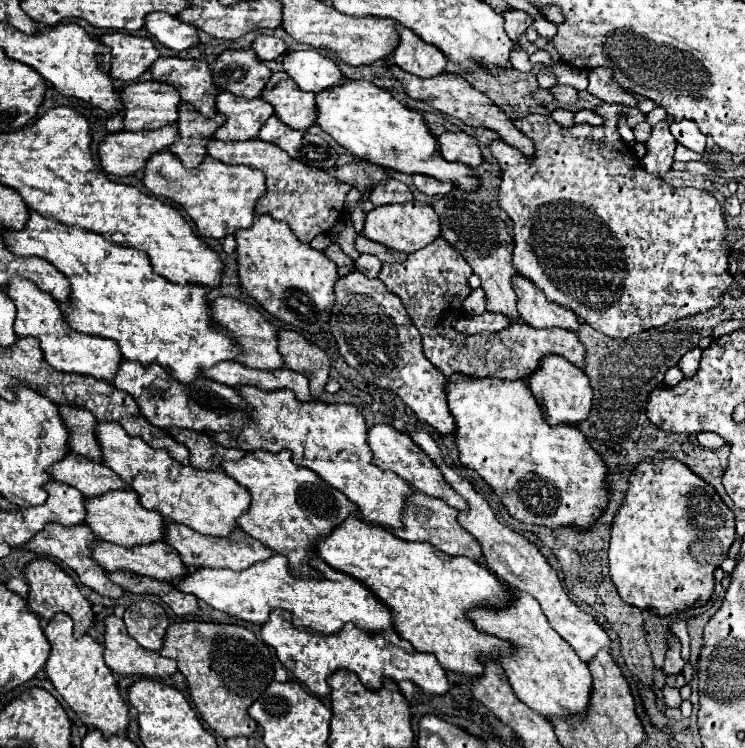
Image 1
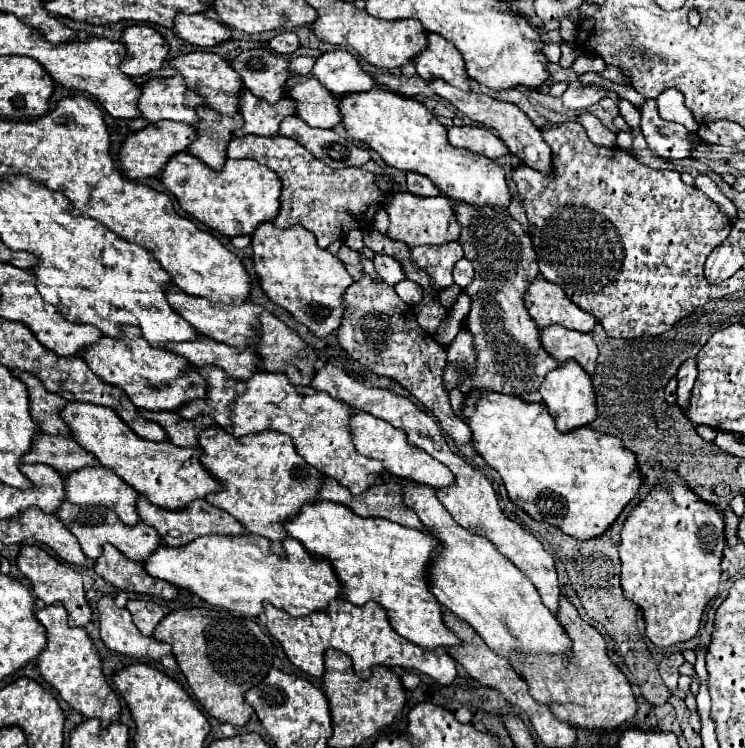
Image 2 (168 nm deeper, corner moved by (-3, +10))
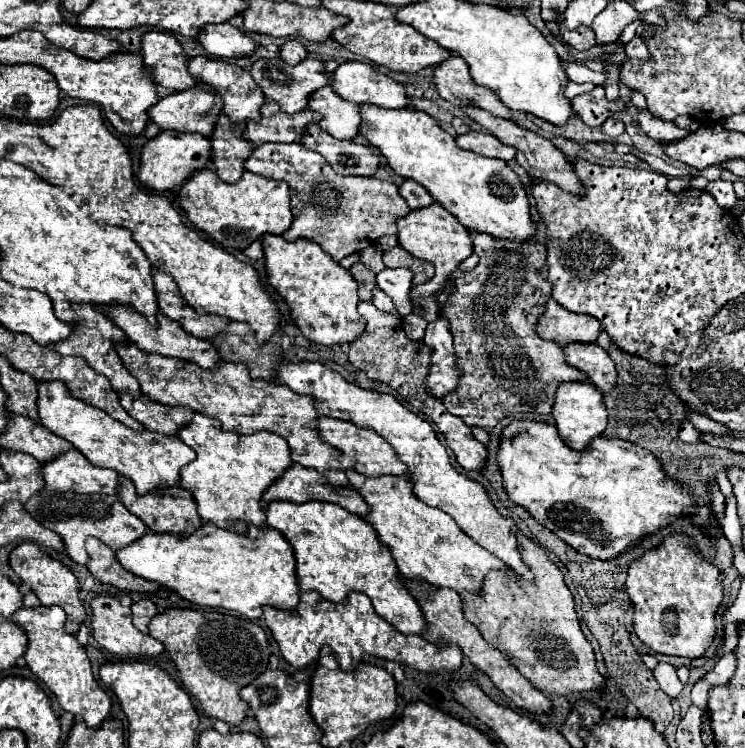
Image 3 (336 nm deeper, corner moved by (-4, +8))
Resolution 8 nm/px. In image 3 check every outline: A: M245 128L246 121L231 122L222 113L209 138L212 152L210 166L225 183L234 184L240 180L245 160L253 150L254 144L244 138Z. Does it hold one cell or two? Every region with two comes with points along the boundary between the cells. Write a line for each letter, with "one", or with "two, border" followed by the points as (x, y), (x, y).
A: one

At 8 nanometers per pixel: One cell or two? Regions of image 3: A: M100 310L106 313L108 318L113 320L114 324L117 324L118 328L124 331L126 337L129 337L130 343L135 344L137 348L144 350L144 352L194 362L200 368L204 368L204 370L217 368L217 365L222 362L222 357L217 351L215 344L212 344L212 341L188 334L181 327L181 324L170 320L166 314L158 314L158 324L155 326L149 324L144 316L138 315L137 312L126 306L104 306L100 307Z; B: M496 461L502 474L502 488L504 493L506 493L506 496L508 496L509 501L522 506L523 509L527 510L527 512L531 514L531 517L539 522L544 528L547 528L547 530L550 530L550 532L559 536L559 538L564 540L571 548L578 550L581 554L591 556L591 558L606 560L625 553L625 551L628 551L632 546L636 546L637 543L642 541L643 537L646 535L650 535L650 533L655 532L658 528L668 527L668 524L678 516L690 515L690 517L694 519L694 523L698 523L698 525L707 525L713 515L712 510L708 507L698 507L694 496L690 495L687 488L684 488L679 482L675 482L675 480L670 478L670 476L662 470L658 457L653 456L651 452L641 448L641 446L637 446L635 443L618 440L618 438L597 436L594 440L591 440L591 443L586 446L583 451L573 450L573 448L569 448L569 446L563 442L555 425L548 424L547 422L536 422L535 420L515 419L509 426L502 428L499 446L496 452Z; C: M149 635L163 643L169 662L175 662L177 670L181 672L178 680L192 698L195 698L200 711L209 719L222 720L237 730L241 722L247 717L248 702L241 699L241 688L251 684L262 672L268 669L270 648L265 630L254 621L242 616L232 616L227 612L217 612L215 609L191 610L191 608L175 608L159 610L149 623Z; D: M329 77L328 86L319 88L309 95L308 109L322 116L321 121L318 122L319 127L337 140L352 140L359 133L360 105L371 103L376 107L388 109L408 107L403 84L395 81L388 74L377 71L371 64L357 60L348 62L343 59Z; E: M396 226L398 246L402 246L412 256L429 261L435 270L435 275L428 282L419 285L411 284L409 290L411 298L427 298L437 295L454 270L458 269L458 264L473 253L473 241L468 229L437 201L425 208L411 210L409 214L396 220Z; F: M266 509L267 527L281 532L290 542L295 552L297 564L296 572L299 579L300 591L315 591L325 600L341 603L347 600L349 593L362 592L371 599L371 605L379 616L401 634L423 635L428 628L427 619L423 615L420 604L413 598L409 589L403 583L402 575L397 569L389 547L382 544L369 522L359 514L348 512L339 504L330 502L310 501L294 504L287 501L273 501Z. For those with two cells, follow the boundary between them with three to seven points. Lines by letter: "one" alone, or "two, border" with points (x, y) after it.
A: one
B: one
C: one
D: two, border (328, 86), (342, 98), (359, 105)
E: one
F: one

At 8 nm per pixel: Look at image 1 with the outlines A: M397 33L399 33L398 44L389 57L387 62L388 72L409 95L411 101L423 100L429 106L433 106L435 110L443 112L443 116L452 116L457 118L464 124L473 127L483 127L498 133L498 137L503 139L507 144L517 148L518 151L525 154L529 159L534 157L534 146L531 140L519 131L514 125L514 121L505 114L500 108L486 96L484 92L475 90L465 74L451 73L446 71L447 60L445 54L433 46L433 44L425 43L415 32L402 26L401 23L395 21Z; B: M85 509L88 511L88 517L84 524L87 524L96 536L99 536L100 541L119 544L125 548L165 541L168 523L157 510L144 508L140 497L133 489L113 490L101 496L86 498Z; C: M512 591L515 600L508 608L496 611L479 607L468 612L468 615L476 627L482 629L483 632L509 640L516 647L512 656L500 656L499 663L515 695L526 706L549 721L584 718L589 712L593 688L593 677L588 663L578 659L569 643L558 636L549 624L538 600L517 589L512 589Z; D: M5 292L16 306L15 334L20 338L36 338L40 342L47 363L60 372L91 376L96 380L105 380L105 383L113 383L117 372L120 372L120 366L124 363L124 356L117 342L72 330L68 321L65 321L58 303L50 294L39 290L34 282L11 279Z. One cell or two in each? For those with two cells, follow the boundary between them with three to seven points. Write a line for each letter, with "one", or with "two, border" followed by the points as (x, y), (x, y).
A: two, border (389, 62), (396, 63), (406, 71), (420, 77), (430, 77), (446, 71)
B: one
C: one
D: one

